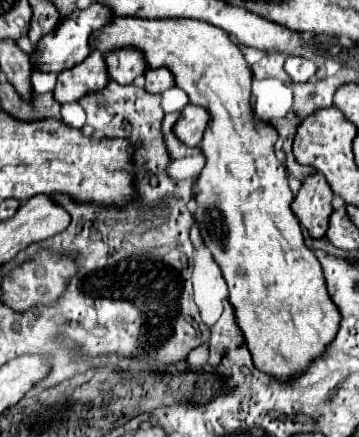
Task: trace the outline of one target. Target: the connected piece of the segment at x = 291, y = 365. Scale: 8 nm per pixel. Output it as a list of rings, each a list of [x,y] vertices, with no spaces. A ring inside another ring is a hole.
[[[115,17],[109,25],[105,25],[105,29],[101,29],[101,33],[91,37],[91,43],[99,51],[111,51],[127,45],[143,49],[151,67],[169,67],[175,77],[175,85],[189,95],[189,103],[201,105],[209,113],[209,125],[201,145],[205,167],[195,181],[199,193],[193,195],[193,217],[207,249],[221,267],[223,279],[229,285],[229,303],[235,309],[253,365],[277,381],[293,381],[293,377],[305,373],[315,359],[323,357],[327,347],[335,341],[341,327],[341,313],[327,295],[321,265],[313,251],[307,249],[299,221],[289,207],[293,193],[285,181],[285,167],[273,153],[277,131],[271,123],[259,119],[251,109],[253,75],[241,49],[223,29],[195,19]]]

